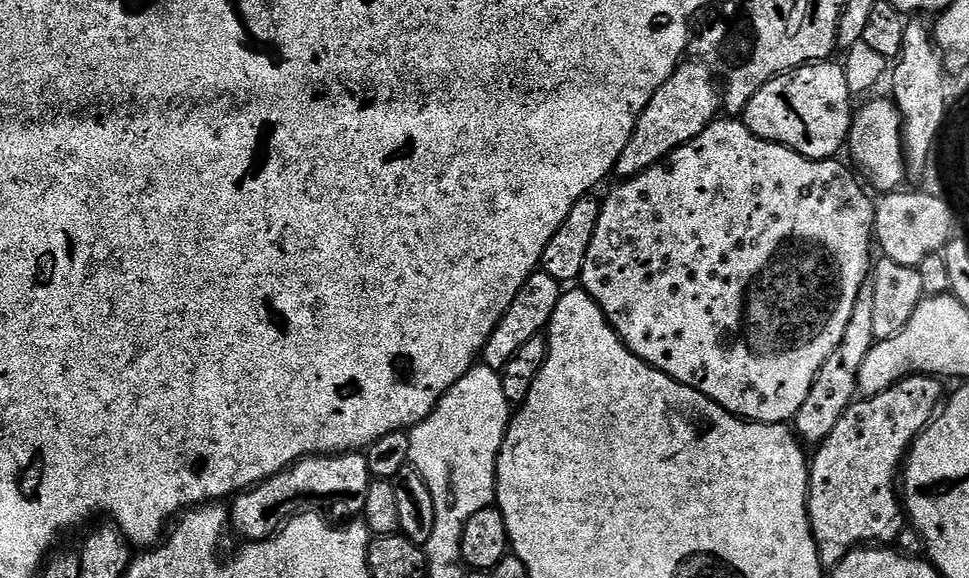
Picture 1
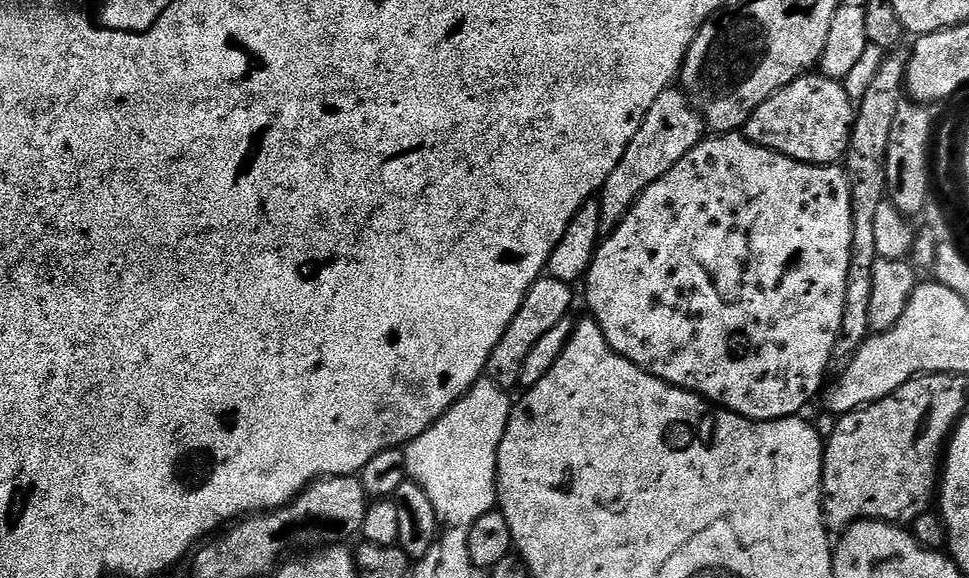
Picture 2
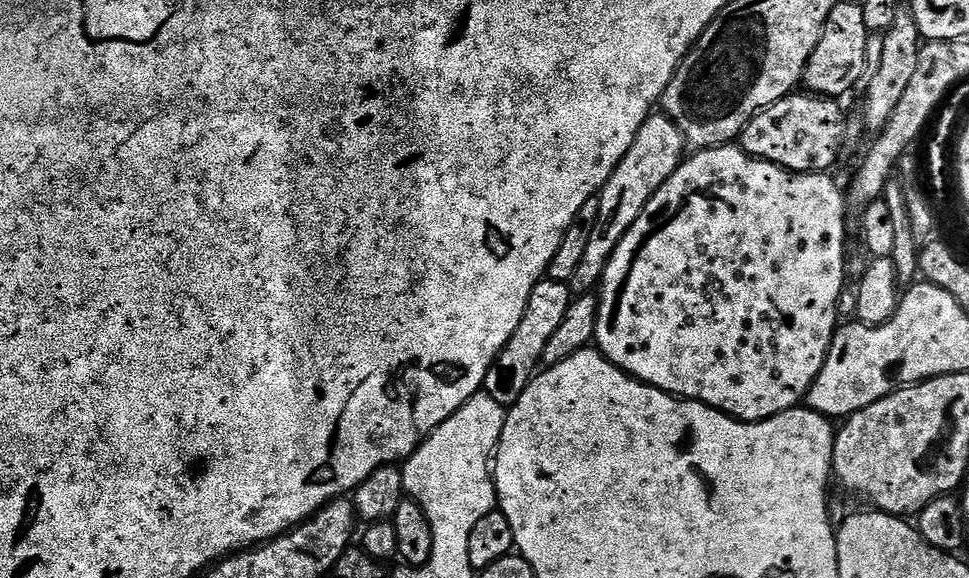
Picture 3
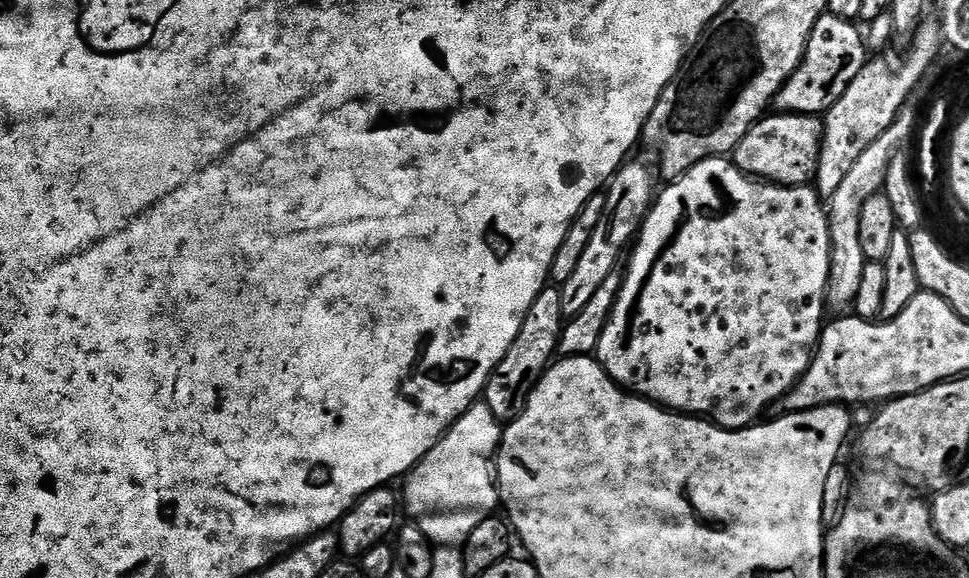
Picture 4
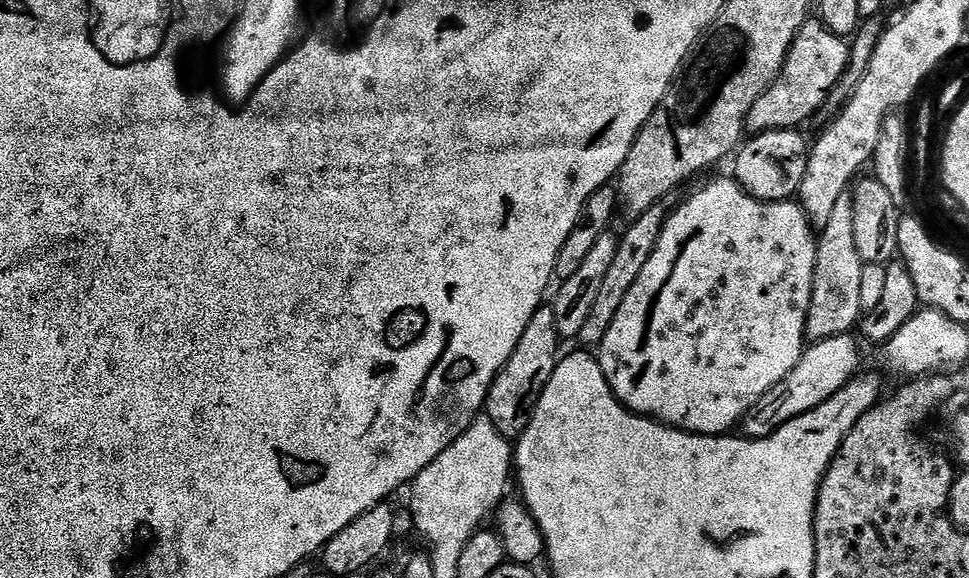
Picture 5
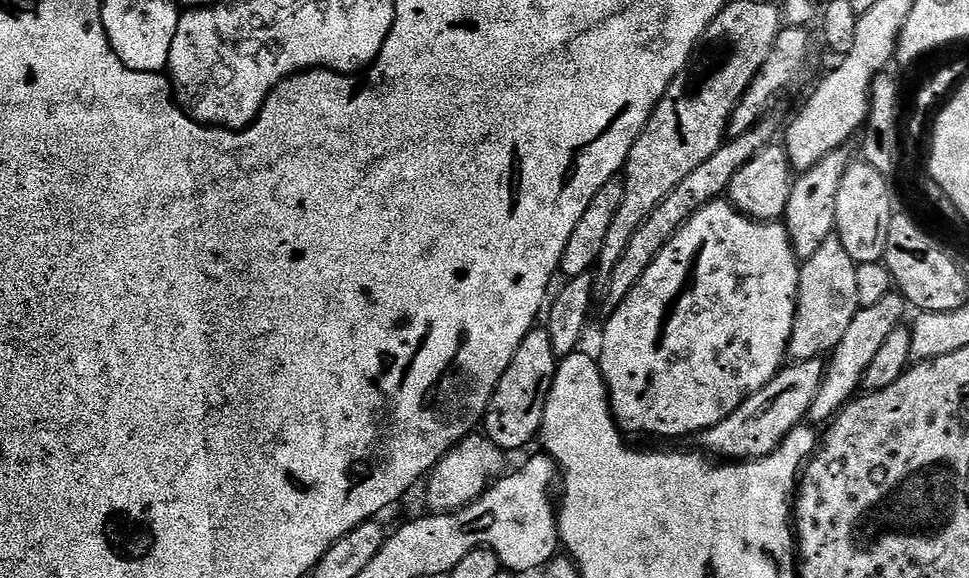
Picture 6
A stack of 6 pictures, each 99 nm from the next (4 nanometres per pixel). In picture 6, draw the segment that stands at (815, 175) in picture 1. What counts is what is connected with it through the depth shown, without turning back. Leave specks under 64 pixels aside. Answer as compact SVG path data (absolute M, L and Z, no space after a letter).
M727 199L712 200L704 208L698 209L691 218L674 234L674 238L670 238L670 242L666 242L666 246L662 250L662 254L658 254L658 258L654 258L654 262L646 270L646 274L642 274L642 278L638 282L638 286L634 286L634 290L630 290L630 294L625 298L616 309L607 317L608 321L604 324L604 341L600 344L600 356L598 355L598 363L600 365L600 373L604 379L604 385L608 387L608 403L612 406L612 414L616 418L616 423L620 425L625 433L645 432L648 436L692 436L695 437L701 432L705 432L710 426L718 426L718 422L722 422L722 418L726 418L730 414L734 414L734 410L738 410L738 406L748 396L758 394L758 390L762 390L762 386L766 386L774 377L780 373L781 368L785 367L786 357L788 356L788 343L790 342L790 334L794 326L794 314L796 313L796 299L798 298L798 282L800 281L800 265L801 261L797 260L796 252L792 249L792 243L788 237L788 229L780 222L765 222L762 220L752 220L748 216L743 216L741 212L736 211Z

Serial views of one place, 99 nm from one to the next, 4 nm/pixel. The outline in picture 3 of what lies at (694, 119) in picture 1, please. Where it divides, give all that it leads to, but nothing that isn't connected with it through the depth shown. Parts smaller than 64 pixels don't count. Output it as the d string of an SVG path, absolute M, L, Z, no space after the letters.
M666 114L649 116L642 130L638 130L630 150L626 150L622 162L618 162L614 174L610 174L610 178L598 193L598 218L594 230L590 230L586 255L582 257L582 262L570 282L573 293L588 294L599 285L618 242L622 242L630 226L638 222L650 198L654 198L656 191L675 174L685 156L686 141L675 122Z

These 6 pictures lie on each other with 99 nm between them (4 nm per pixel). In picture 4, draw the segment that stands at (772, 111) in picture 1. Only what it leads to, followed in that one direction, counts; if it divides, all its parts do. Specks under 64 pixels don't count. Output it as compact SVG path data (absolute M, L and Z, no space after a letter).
M768 114L738 142L730 159L738 170L761 182L781 184L783 188L803 188L816 179L818 158L822 150L824 121L820 116Z

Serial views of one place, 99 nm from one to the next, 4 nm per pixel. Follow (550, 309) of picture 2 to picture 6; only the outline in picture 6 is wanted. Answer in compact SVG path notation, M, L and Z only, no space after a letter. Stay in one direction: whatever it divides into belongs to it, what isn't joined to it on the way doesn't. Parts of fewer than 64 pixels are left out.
M533 327L526 338L522 338L514 358L510 358L510 366L506 366L506 374L502 374L490 398L482 421L483 435L508 454L526 447L535 436L537 439L544 426L546 398L554 382L558 357L552 345L551 331L540 327Z

